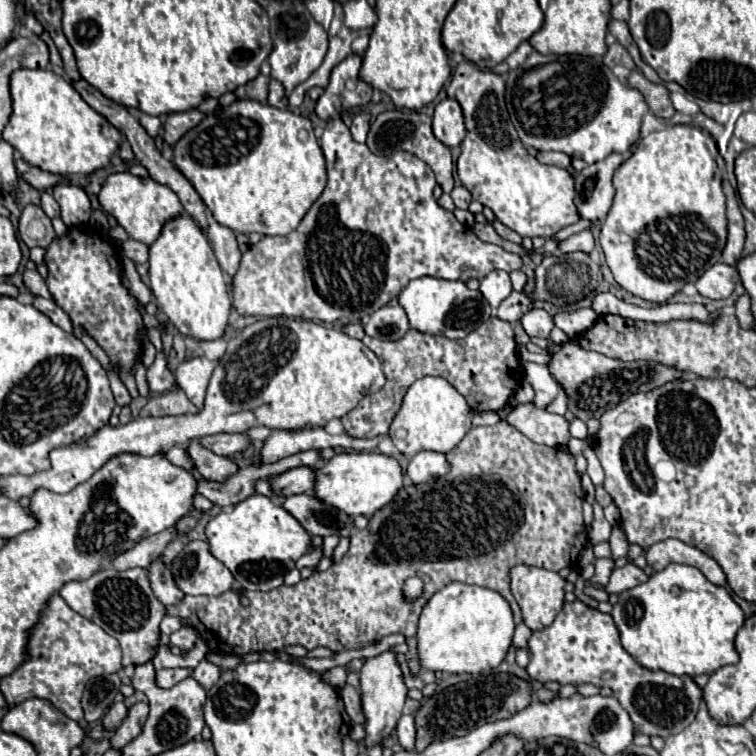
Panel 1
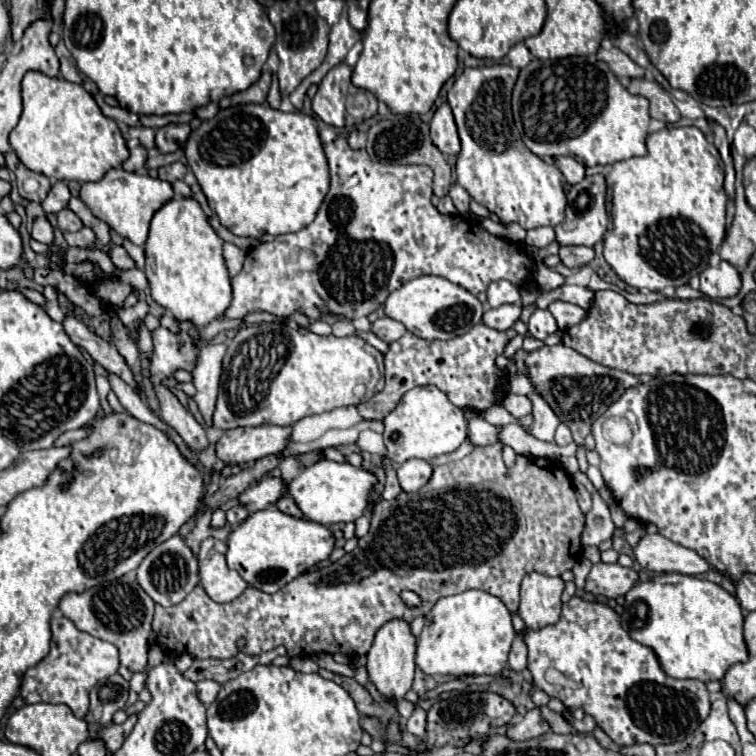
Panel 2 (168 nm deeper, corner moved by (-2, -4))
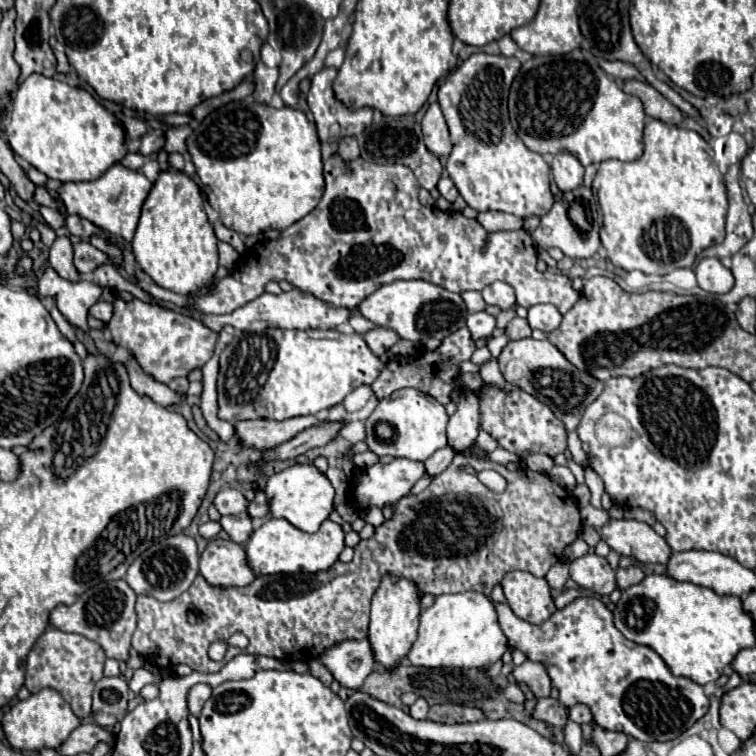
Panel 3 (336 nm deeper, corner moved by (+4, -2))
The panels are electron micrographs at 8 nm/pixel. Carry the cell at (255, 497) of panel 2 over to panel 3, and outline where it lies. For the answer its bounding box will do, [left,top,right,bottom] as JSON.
[214,488,248,516]

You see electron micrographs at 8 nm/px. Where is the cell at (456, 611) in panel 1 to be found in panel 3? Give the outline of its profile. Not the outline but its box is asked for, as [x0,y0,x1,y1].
[408,592,508,668]

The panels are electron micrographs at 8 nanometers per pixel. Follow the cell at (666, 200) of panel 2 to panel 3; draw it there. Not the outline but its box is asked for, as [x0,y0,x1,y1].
[591,120,728,276]

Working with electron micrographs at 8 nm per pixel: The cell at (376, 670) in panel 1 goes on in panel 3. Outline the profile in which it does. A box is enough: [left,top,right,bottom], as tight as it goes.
[368,574,420,670]

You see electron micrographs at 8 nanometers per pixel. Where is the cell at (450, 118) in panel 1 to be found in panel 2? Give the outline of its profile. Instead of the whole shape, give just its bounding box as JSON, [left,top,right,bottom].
[430,102,460,154]

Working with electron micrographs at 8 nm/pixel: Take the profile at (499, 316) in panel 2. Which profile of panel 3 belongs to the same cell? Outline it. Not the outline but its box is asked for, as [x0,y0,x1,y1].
[466,312,496,340]

